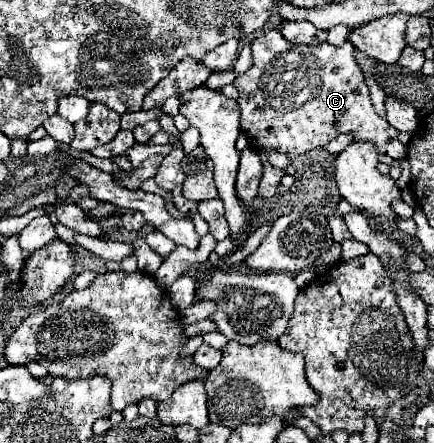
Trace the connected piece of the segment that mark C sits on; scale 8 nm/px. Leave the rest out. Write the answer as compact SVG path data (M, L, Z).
M274 30L253 39L253 65L235 79L235 87L239 89L241 129L259 151L263 163L259 196L271 198L277 194L278 185L286 174L267 161L267 149L299 155L315 147L325 147L339 133L355 133L355 139L375 143L379 151L389 157L407 155L407 147L397 139L397 131L373 111L365 75L353 57L355 47L349 39L345 41L347 43L341 47L333 47L327 41L315 47L295 45Z

